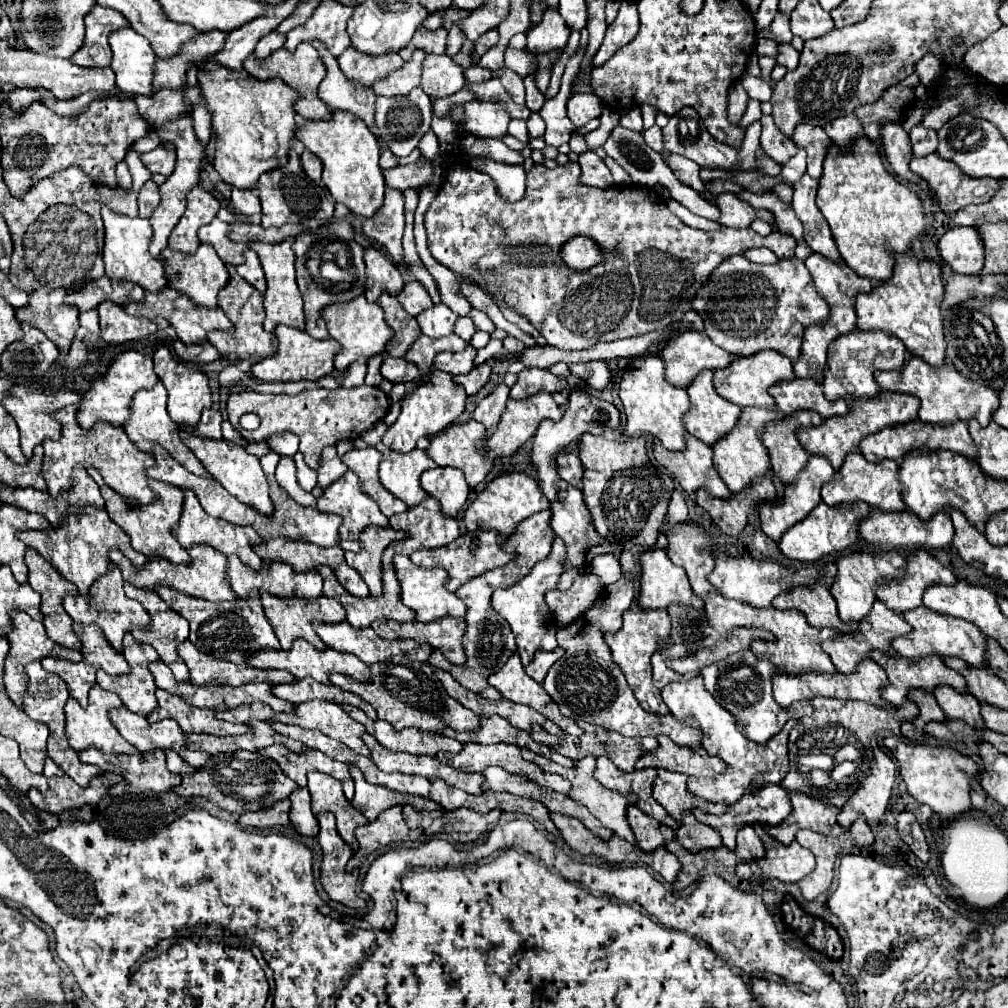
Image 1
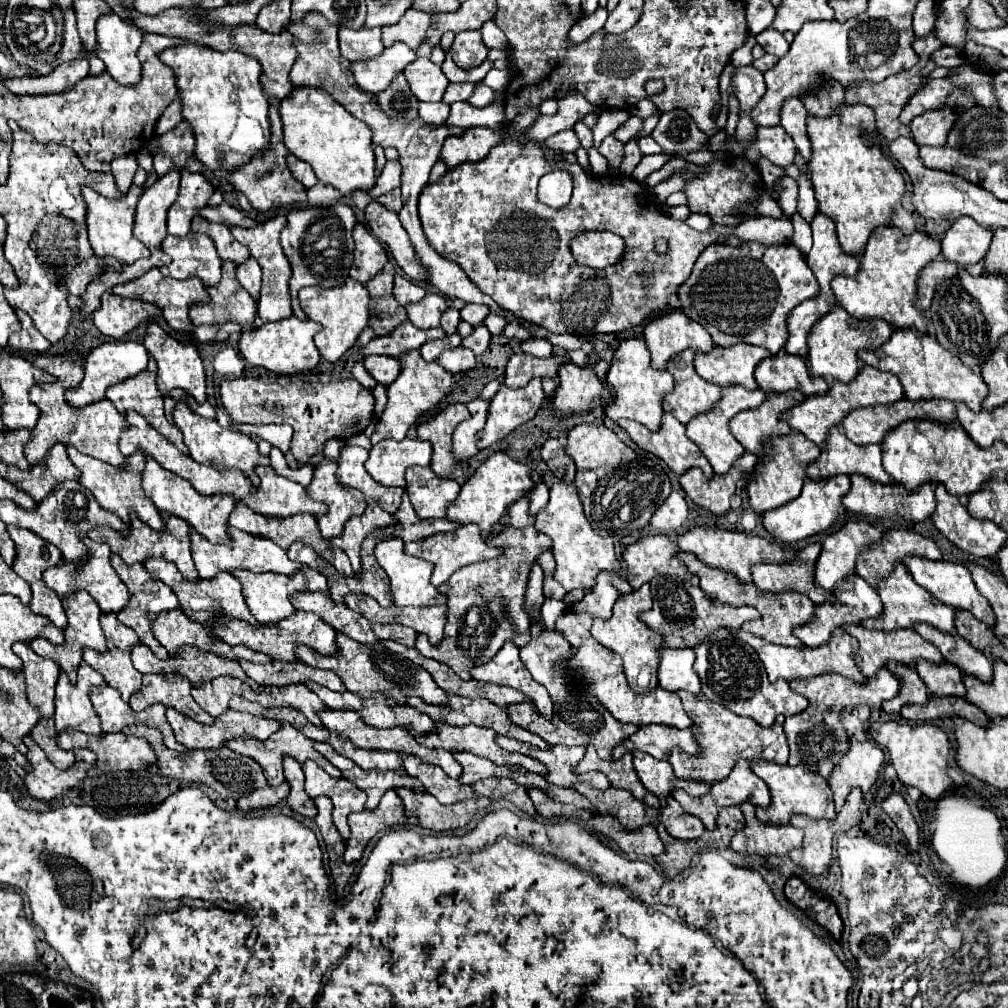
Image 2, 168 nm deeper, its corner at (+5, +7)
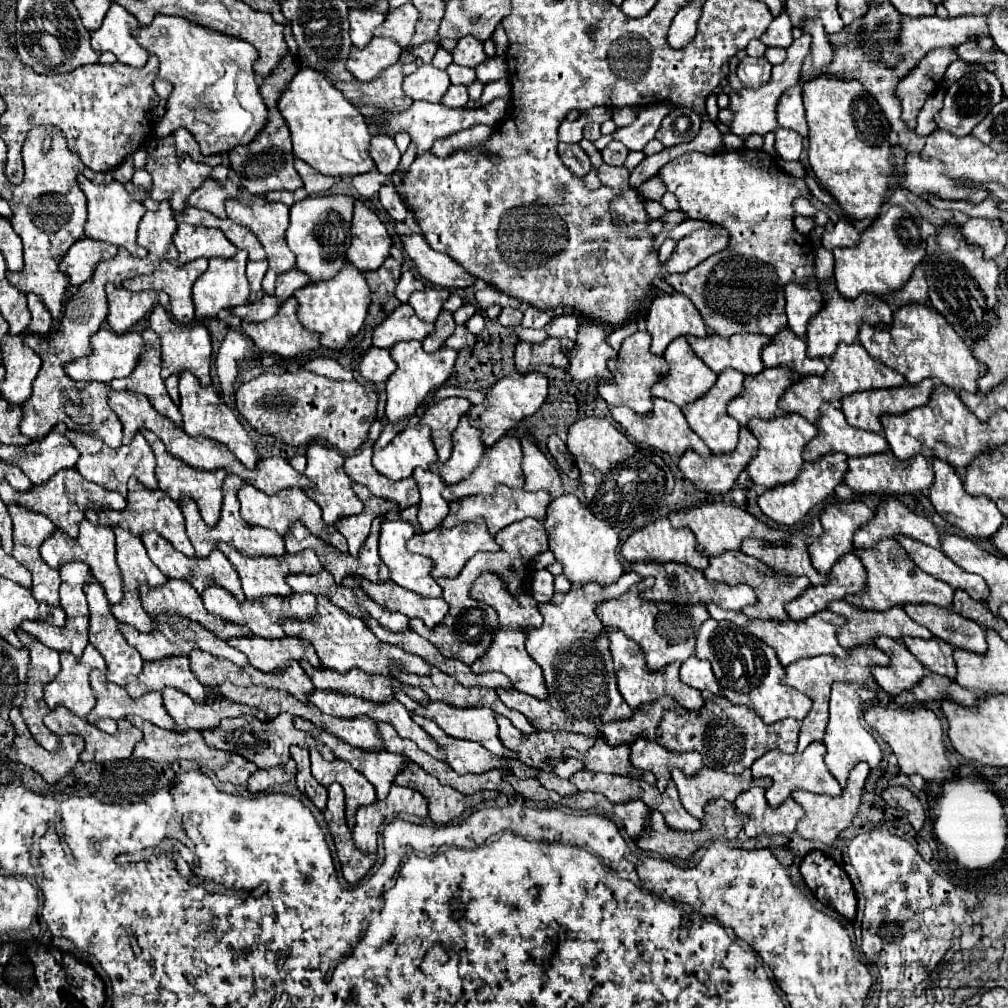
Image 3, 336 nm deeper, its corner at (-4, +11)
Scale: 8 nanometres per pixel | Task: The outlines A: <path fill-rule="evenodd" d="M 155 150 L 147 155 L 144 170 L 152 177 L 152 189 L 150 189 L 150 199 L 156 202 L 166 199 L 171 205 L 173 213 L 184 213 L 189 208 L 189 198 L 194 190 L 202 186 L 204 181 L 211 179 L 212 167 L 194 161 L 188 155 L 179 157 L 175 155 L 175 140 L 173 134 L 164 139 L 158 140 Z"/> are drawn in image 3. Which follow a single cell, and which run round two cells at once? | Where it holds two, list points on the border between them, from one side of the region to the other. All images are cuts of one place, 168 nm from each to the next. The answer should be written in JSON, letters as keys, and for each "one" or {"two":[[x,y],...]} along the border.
{"A":"one"}

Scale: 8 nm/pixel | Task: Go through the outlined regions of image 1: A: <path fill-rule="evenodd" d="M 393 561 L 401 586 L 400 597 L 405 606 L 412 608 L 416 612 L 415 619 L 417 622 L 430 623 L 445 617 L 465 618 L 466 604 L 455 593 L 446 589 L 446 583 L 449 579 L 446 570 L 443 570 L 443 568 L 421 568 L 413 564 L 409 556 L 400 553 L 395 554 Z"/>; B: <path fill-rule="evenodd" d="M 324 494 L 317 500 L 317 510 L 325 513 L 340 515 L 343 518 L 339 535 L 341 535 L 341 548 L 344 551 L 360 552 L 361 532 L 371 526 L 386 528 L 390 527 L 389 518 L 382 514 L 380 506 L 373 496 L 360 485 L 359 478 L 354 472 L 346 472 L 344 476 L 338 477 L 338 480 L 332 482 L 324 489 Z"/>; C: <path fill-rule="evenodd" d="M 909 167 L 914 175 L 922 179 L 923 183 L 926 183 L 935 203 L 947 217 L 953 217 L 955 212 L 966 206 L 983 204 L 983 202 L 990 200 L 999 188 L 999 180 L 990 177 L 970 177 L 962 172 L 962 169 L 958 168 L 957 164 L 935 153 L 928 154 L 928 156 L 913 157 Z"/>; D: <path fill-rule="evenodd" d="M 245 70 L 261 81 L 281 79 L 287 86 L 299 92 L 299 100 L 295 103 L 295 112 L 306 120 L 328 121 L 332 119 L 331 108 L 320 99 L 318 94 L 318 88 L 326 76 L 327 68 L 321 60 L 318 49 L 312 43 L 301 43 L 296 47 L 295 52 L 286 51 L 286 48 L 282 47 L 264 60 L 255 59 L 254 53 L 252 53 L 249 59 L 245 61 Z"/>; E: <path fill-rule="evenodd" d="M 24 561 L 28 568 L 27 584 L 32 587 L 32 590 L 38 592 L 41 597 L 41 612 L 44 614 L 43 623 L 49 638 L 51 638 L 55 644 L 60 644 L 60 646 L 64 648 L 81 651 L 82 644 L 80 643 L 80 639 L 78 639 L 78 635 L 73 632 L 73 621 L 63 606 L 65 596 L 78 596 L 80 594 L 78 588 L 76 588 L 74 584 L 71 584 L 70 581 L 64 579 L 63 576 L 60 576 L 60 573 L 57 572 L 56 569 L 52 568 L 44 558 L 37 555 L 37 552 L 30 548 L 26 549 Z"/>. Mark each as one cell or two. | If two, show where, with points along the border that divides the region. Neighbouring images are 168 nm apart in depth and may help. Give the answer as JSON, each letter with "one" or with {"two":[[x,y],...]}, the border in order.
{"A":"one","B":"one","C":"one","D":"one","E":"one"}

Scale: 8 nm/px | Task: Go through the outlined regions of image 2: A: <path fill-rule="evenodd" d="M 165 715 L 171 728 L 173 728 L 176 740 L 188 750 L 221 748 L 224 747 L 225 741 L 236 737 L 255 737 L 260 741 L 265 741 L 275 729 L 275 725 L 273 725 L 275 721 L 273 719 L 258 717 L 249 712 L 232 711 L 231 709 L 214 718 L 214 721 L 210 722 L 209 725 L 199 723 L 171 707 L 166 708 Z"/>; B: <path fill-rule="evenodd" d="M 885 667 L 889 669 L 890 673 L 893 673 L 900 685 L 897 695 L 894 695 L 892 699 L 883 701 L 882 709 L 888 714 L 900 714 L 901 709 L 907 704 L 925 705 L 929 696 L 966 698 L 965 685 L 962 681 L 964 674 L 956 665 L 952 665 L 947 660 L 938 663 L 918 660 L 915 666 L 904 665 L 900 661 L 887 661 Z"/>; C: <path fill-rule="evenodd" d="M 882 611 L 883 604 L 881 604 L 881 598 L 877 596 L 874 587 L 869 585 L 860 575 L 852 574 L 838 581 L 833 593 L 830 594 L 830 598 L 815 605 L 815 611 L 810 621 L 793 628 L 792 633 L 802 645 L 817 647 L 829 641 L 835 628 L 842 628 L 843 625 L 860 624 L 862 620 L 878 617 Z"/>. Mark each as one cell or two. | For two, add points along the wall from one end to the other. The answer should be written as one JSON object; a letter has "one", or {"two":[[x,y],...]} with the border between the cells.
{"A":"one","B":{"two":[[914,666],[914,670],[930,695]]},"C":"one"}

